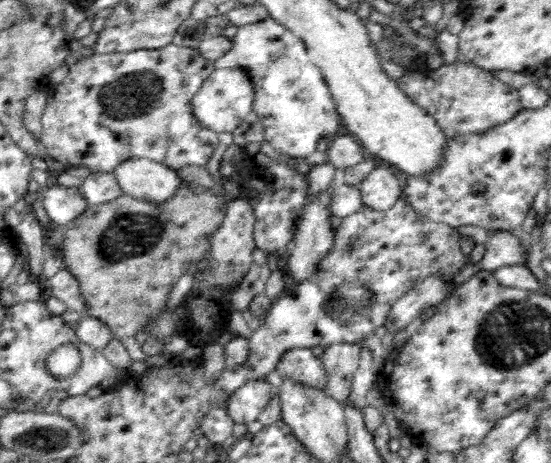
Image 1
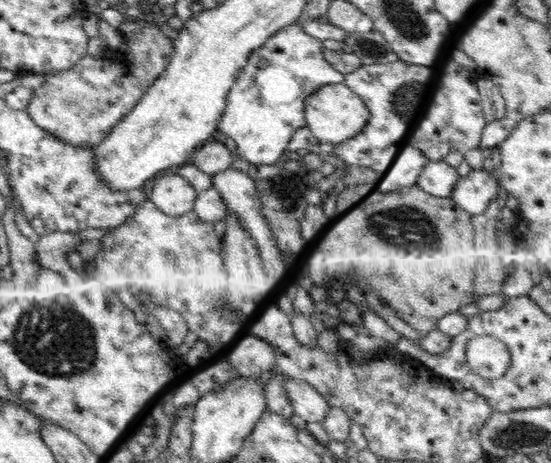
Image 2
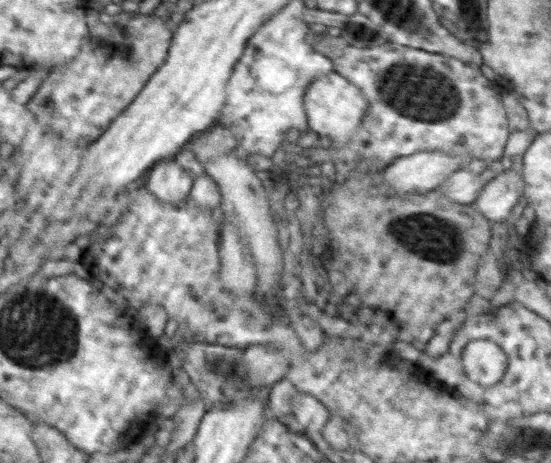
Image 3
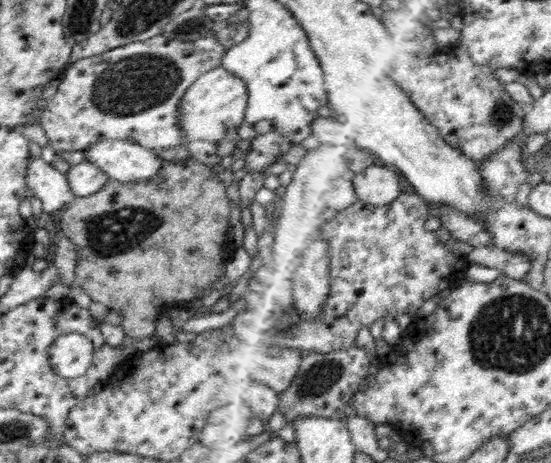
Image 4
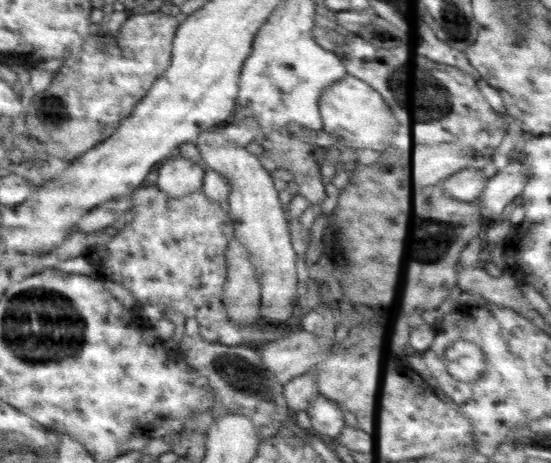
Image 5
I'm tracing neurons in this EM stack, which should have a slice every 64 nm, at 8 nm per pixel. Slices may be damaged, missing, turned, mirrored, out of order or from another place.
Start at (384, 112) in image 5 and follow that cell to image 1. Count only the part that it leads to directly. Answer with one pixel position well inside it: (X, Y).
(224, 99)

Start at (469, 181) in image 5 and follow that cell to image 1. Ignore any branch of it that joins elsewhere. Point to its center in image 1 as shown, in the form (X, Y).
(99, 188)

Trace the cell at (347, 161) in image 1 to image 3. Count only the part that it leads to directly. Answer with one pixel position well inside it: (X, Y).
(217, 141)

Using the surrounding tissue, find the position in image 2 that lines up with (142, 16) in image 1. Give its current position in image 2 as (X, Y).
(423, 34)

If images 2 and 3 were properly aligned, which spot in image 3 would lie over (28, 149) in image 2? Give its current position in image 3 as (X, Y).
(30, 144)

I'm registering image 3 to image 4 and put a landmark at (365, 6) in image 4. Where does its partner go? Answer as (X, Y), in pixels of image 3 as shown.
(188, 13)

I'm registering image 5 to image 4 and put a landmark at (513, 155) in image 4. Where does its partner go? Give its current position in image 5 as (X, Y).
(42, 148)

